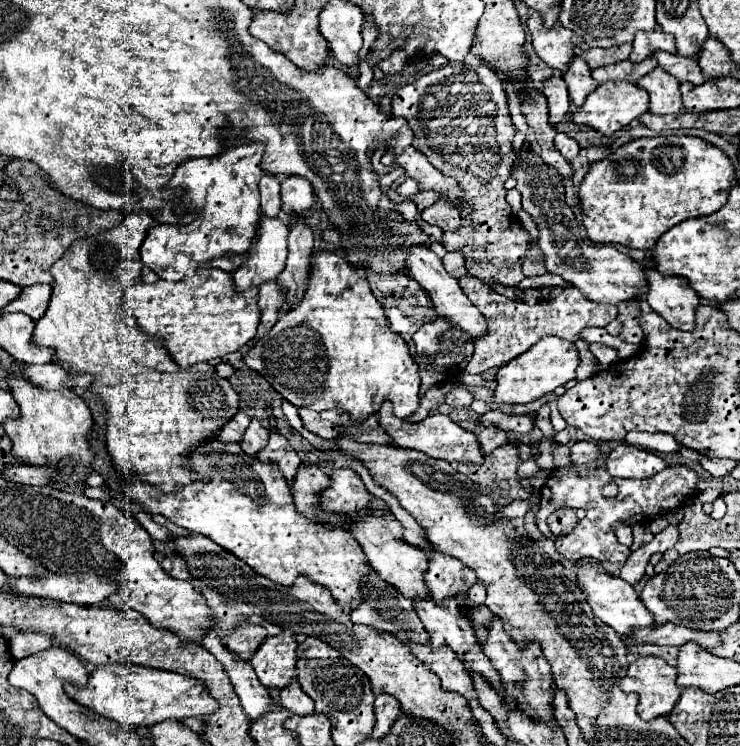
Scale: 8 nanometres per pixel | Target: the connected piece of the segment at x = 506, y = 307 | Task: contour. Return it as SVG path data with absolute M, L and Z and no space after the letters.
M474 276L464 278L464 294L484 314L484 318L488 322L486 334L474 340L474 356L470 358L470 362L466 366L466 372L470 372L470 374L482 374L490 368L504 366L512 358L524 354L532 344L536 344L544 336L554 334L554 336L564 338L568 342L576 342L580 334L566 334L562 330L578 330L578 328L582 328L582 324L584 324L584 328L588 328L588 326L604 328L608 322L612 322L616 318L616 306L596 304L588 298L584 298L584 308L582 310L578 310L578 308L574 310L574 306L572 306L574 296L560 296L560 300L558 298L540 300L534 306L530 306L526 302L510 300L510 298L498 294L496 290L490 290L484 282L480 282Z

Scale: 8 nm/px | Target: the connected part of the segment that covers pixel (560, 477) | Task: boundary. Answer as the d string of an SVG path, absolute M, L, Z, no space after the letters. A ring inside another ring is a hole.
M596 462L590 464L575 465L570 464L566 468L556 468L552 470L550 478L540 490L540 510L536 514L538 528L544 536L552 538L556 544L556 550L570 562L576 562L580 558L596 558L600 560L600 566L604 572L618 576L626 558L630 556L630 548L622 546L612 528L616 522L626 522L628 526L634 526L638 522L650 522L652 518L664 514L670 508L682 506L692 494L696 494L696 472L690 470L688 466L674 466L674 468L664 468L660 474L654 474L652 478L646 480L614 480L608 476L604 468L594 466ZM610 482L618 484L618 496L606 498L602 494L602 488ZM572 506L572 508L584 508L586 516L576 524L576 528L566 534L566 536L552 536L546 518L556 512L558 508Z

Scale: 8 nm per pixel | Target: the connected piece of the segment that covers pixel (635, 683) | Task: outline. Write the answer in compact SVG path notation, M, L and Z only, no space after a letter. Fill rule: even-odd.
M640 656L634 660L620 680L620 688L640 696L636 710L642 720L670 714L680 698L676 668L658 656Z

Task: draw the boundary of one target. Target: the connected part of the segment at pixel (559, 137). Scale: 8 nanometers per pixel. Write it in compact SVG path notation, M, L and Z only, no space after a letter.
M558 132L558 134L556 134L554 144L556 144L556 148L560 150L560 154L562 154L566 160L574 160L574 158L578 156L578 152L580 152L578 142L576 142L574 138L570 138L568 134L564 134L564 132Z

